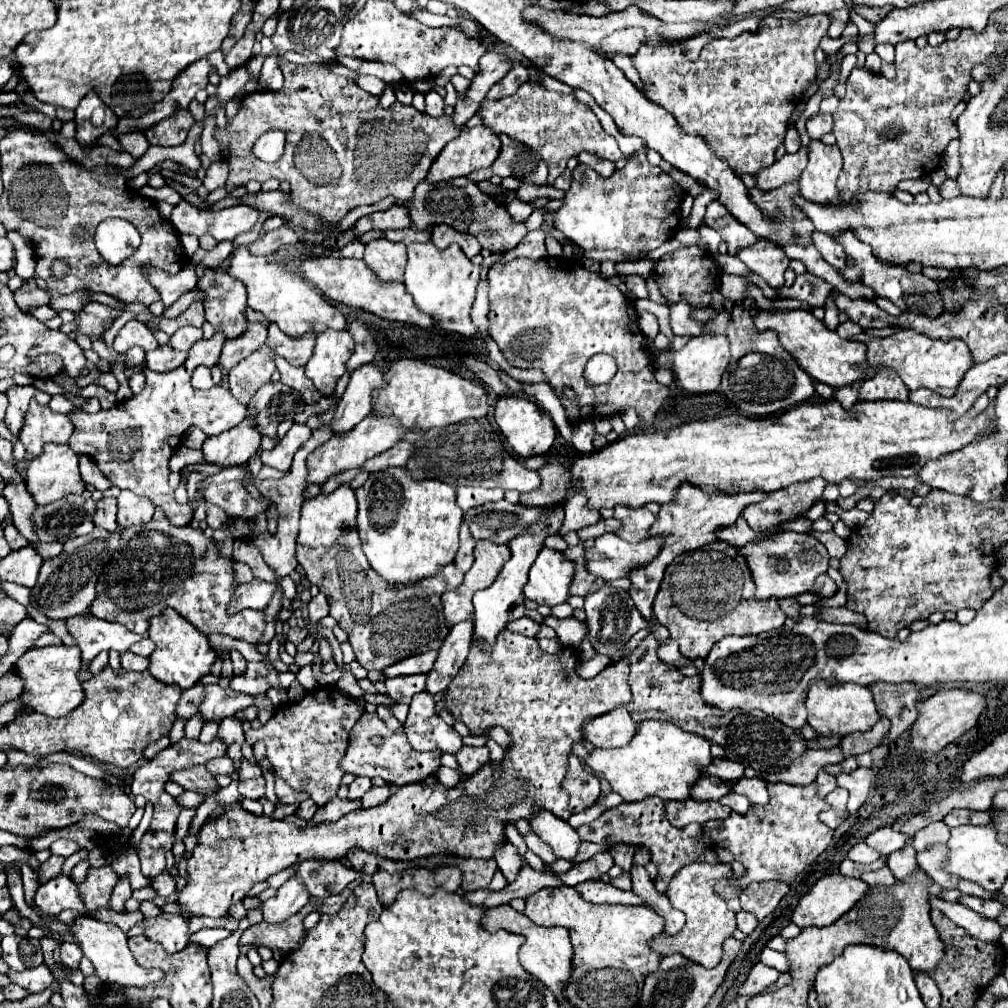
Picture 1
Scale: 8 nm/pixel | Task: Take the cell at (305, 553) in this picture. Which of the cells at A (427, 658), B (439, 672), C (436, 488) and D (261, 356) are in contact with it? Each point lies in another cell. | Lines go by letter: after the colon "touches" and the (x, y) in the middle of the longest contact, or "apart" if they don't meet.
A: touches (408, 657)
B: touches (443, 639)
C: touches (383, 577)
D: apart

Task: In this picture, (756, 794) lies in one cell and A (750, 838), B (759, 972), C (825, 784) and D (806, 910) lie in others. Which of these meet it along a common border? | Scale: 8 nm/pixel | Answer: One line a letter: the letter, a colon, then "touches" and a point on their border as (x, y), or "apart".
A: touches (768, 797)
B: apart
C: apart
D: apart

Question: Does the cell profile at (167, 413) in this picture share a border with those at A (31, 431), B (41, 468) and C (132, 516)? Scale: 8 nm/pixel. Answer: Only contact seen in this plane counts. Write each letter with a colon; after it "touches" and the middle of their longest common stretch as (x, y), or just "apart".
A: touches (73, 425)
B: touches (72, 449)
C: touches (140, 496)

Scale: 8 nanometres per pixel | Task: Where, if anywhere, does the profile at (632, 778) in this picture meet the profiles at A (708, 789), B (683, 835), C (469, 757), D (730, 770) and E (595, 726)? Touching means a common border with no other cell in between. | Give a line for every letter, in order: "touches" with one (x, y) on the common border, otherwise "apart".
A: touches (693, 784)
B: touches (645, 797)
C: apart
D: touches (706, 765)
E: touches (621, 746)

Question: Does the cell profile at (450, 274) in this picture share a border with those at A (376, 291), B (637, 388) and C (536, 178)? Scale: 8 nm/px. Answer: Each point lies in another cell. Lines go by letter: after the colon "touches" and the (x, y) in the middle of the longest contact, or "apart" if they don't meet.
A: touches (417, 306)
B: touches (515, 365)
C: apart

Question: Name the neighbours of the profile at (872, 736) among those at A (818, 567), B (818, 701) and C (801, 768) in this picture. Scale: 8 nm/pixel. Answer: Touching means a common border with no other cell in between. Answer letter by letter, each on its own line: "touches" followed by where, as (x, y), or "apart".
A: apart
B: touches (862, 731)
C: touches (842, 751)

